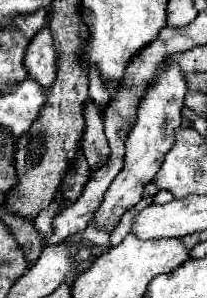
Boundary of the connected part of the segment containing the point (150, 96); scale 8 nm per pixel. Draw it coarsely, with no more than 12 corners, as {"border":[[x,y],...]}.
{"border":[[177,63],[139,103],[125,165],[93,223],[111,233],[143,199],[171,133],[187,83]]}

